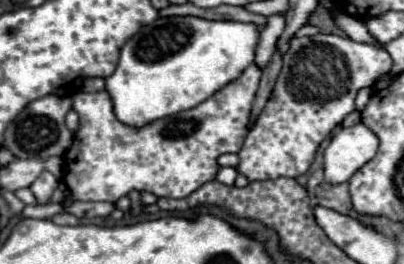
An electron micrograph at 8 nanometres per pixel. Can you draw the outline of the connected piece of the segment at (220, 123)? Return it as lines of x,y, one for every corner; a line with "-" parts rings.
253,62
245,68
245,72
215,92
211,98
201,102
191,110
183,110
169,118
155,120
139,130
133,130
121,124
113,114
113,104
109,94
103,92
79,92
73,96
73,110
79,114
79,130
73,136
73,144
65,154
65,186
69,188
73,200
101,200
101,202
117,202
121,196
127,196
129,190
143,190
155,196
165,198
187,198
191,192
201,188
203,184
215,180
219,164
217,158
227,152
239,152
243,146
253,96
259,88
261,68

